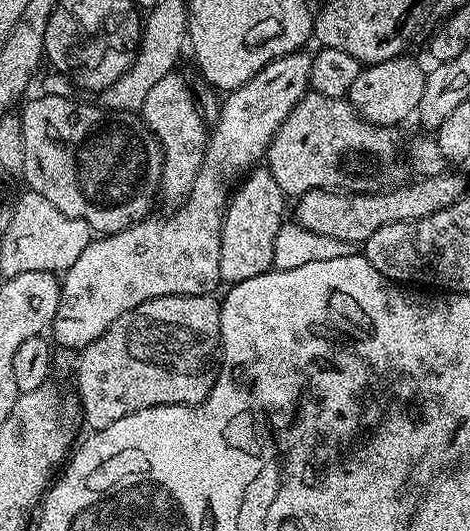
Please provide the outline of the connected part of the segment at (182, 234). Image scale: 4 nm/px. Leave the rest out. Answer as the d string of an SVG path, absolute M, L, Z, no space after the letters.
M310 53L286 54L261 68L257 76L241 84L241 88L230 91L224 97L227 99L222 99L218 115L209 130L201 172L197 172L197 180L193 180L193 188L187 193L187 197L172 209L175 211L164 218L147 216L142 222L127 226L116 234L96 237L85 248L85 252L81 252L81 257L62 275L59 307L49 327L50 333L55 333L56 343L59 341L63 348L71 352L82 351L84 346L93 344L93 340L100 338L109 328L109 324L113 324L113 320L121 320L125 312L149 300L178 294L210 295L211 289L217 284L220 285L221 224L223 214L227 211L229 191L233 184L238 183L264 161L275 133L281 128L289 112L293 112L293 108L303 99L304 94L308 93L310 76Z

